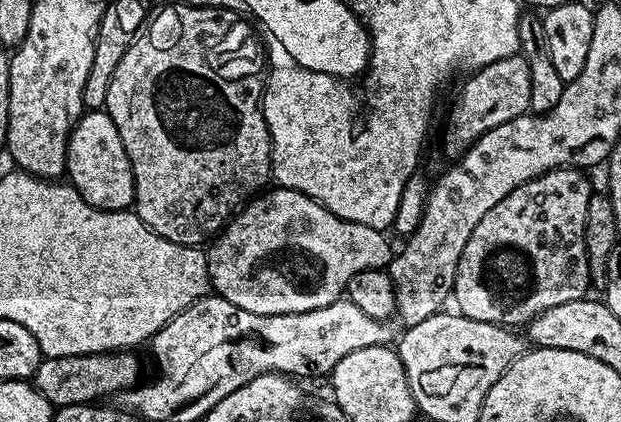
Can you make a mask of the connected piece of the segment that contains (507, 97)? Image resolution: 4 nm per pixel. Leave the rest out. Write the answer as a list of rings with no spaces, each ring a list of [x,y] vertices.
[[[521,55],[497,59],[497,63],[489,63],[485,67],[474,70],[471,77],[459,89],[459,98],[451,105],[451,114],[447,117],[447,130],[443,133],[443,149],[451,156],[458,158],[463,150],[471,145],[485,131],[493,131],[493,127],[501,127],[501,123],[509,123],[509,119],[524,116],[530,110],[529,103],[529,63]]]

